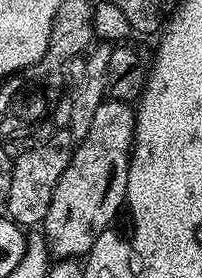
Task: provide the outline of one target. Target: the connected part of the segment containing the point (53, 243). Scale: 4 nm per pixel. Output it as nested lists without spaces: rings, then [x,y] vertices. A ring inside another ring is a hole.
[[[105,99],[94,114],[94,122],[90,122],[90,130],[86,138],[75,145],[72,161],[62,170],[62,178],[58,178],[58,186],[54,186],[54,194],[50,202],[50,210],[46,210],[46,218],[42,225],[48,251],[56,258],[84,258],[94,246],[101,234],[113,227],[115,218],[126,204],[128,195],[128,157],[132,154],[132,135],[136,132],[136,113],[131,103],[122,100]]]

